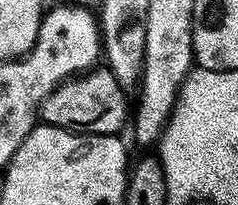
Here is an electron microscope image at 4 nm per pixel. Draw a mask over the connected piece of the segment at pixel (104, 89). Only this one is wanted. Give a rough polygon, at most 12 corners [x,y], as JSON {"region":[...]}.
{"region":[[110,66],[67,79],[42,122],[78,135],[119,135],[125,88]]}

